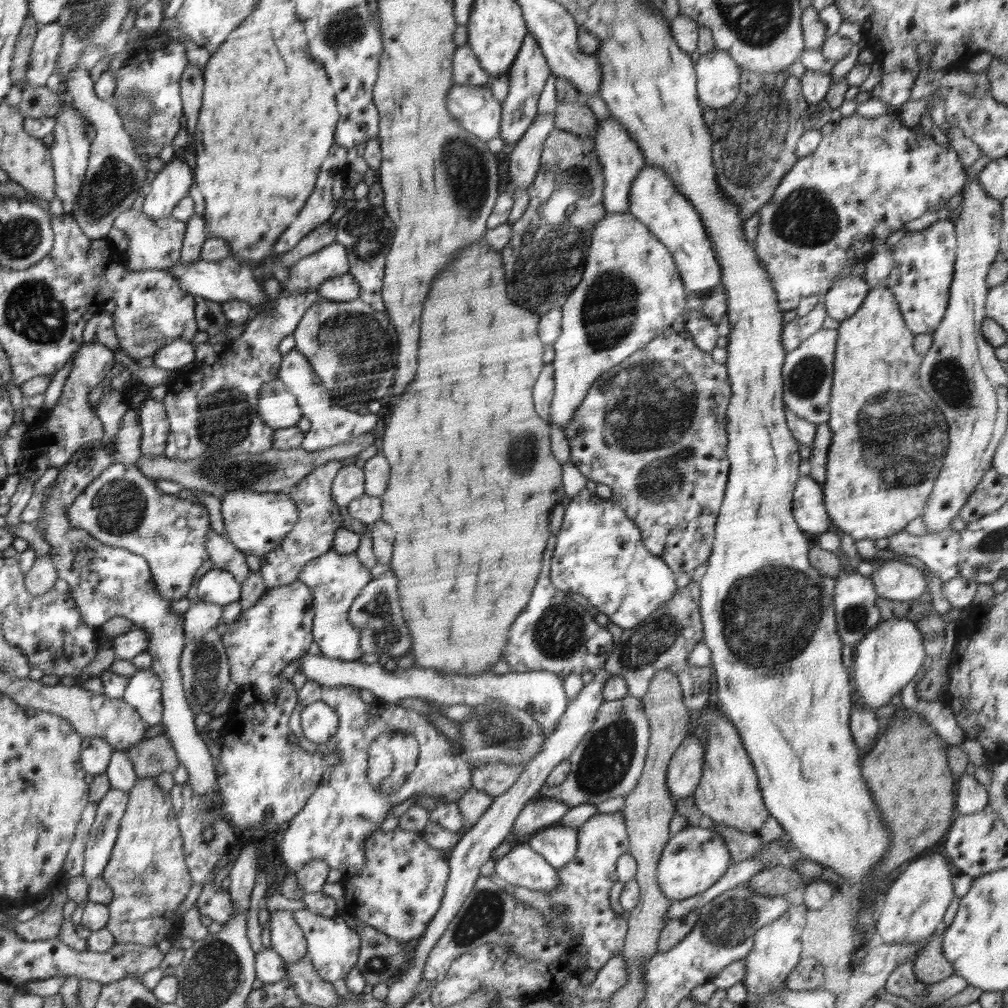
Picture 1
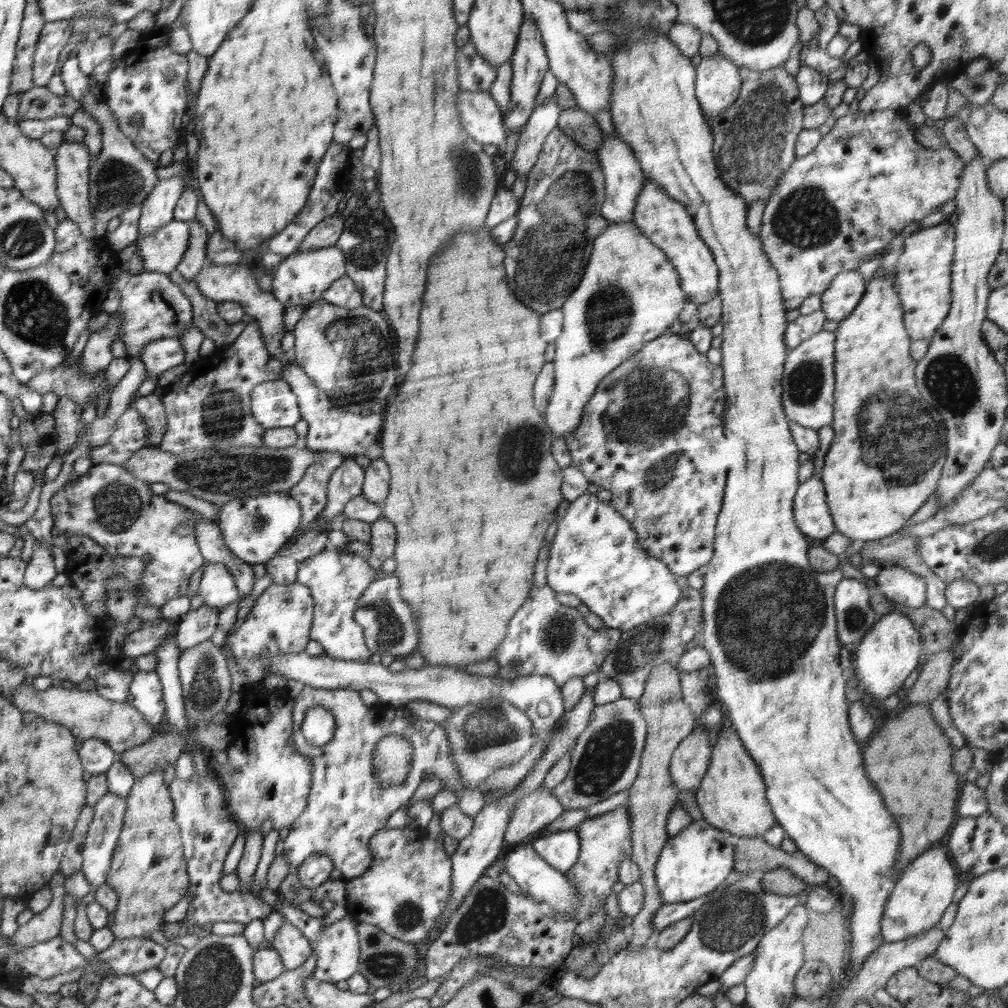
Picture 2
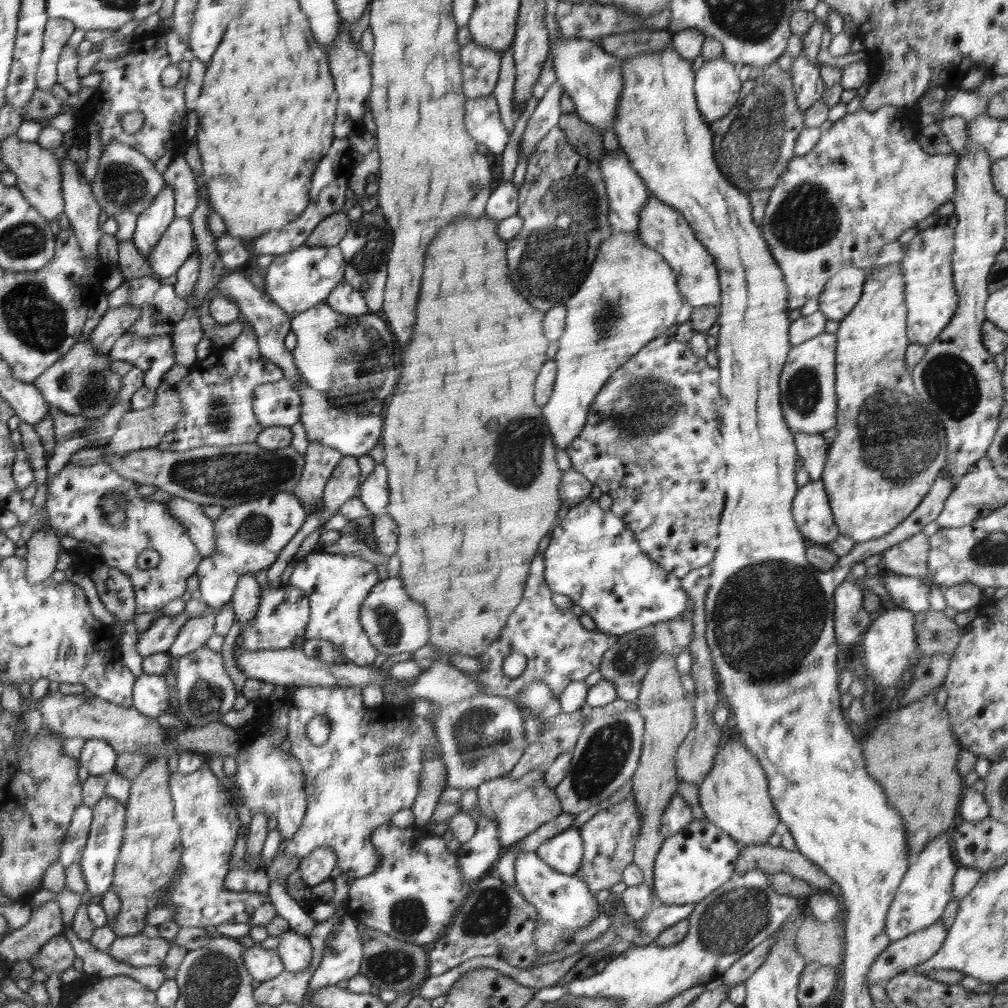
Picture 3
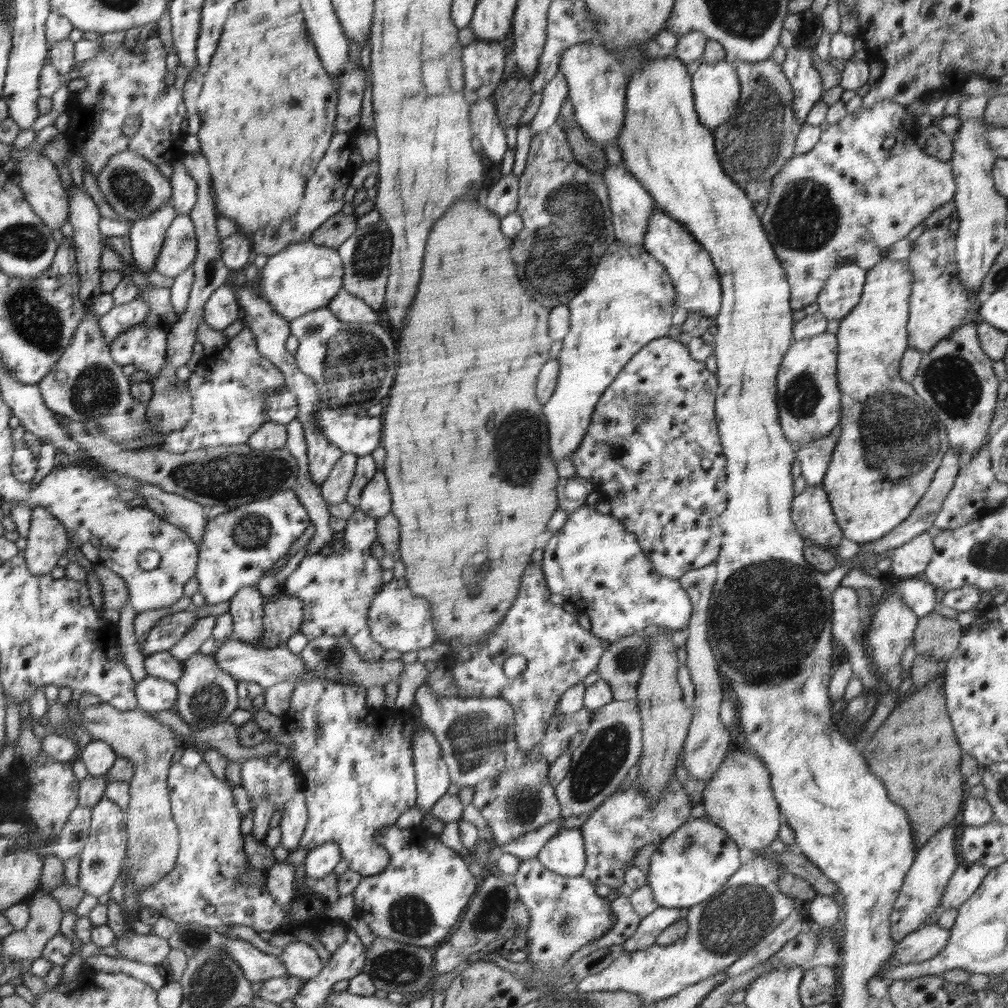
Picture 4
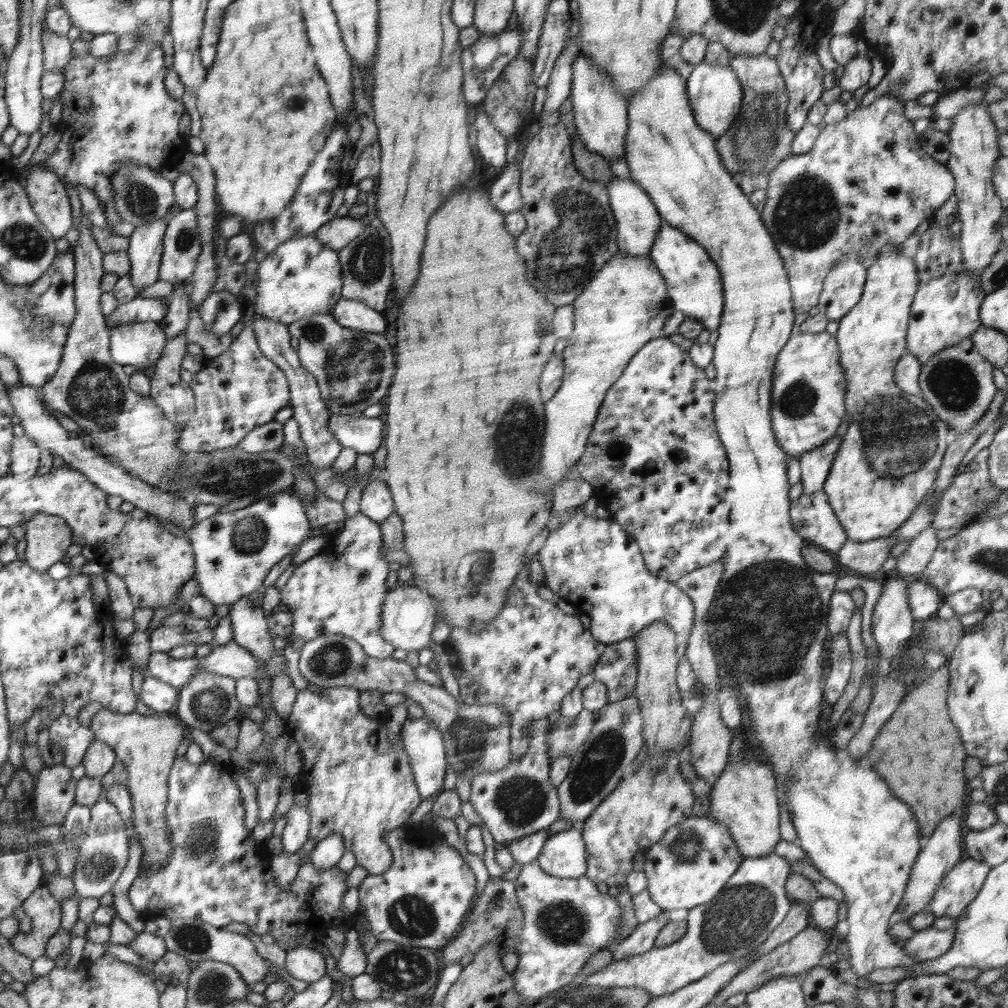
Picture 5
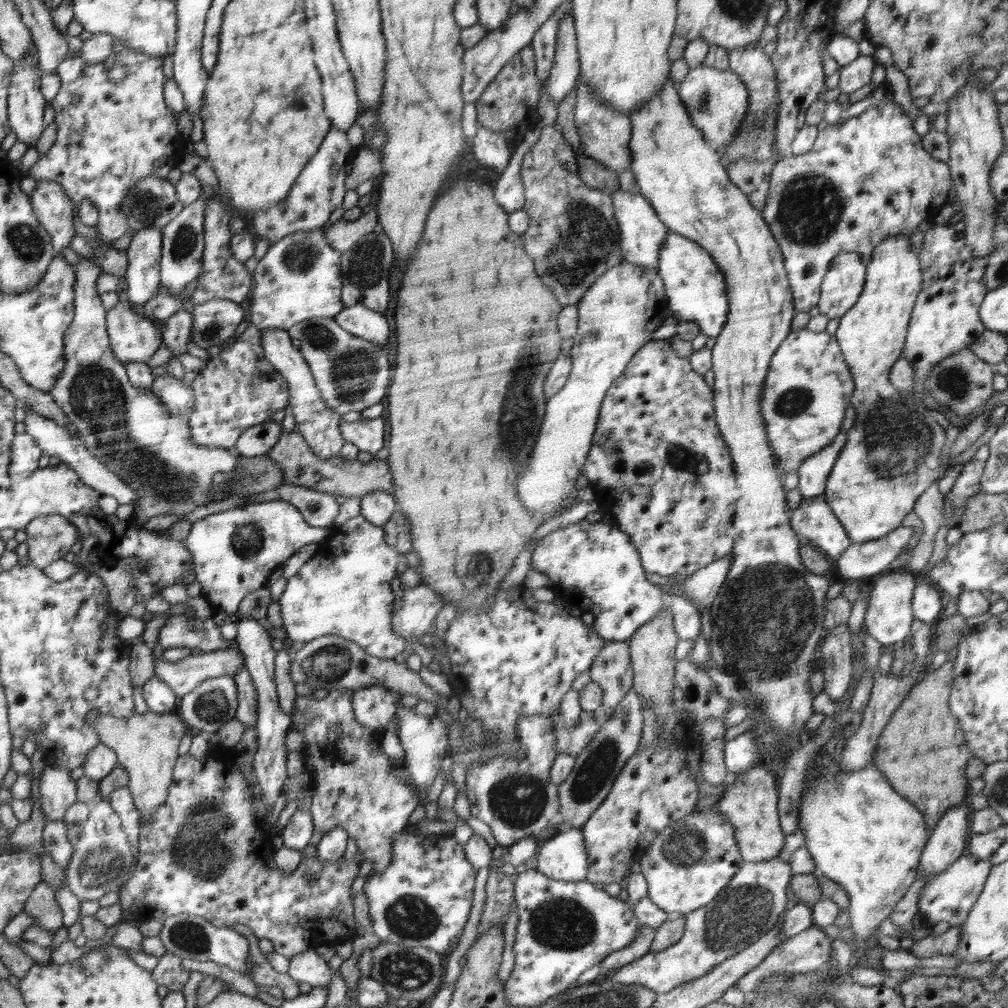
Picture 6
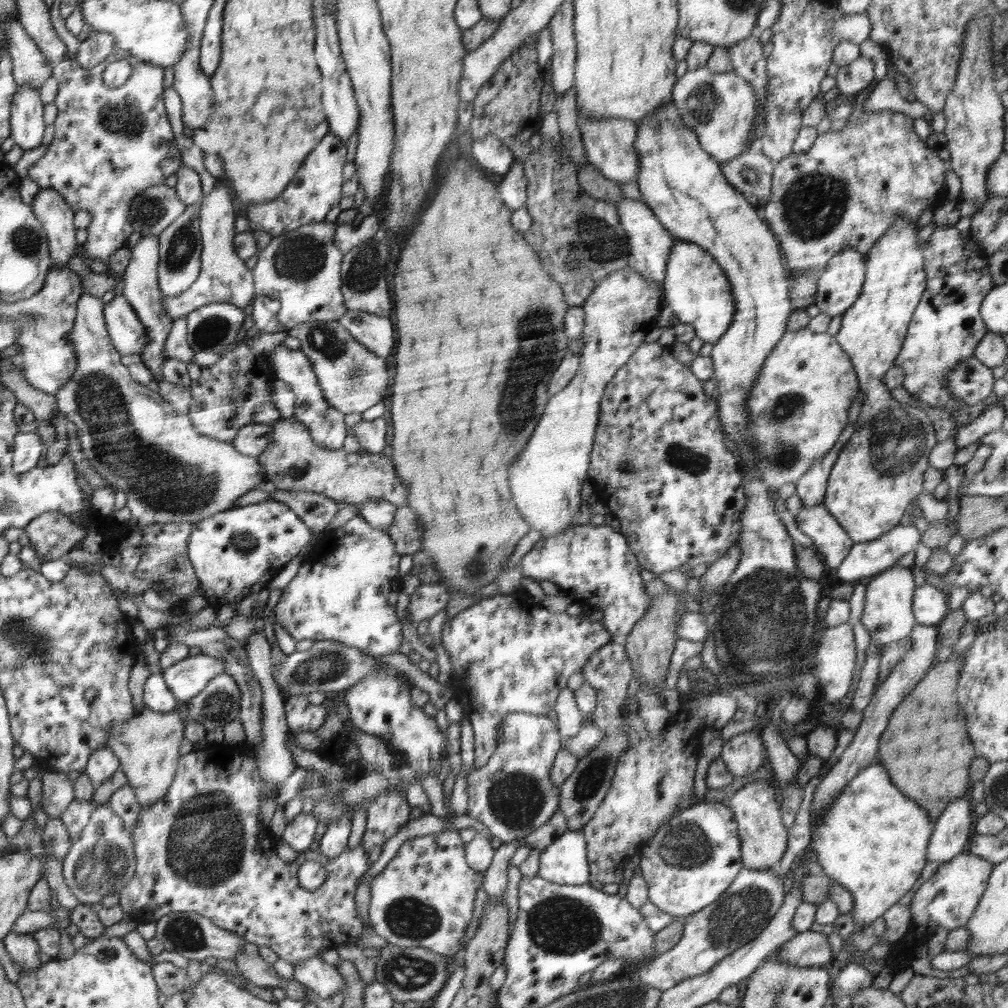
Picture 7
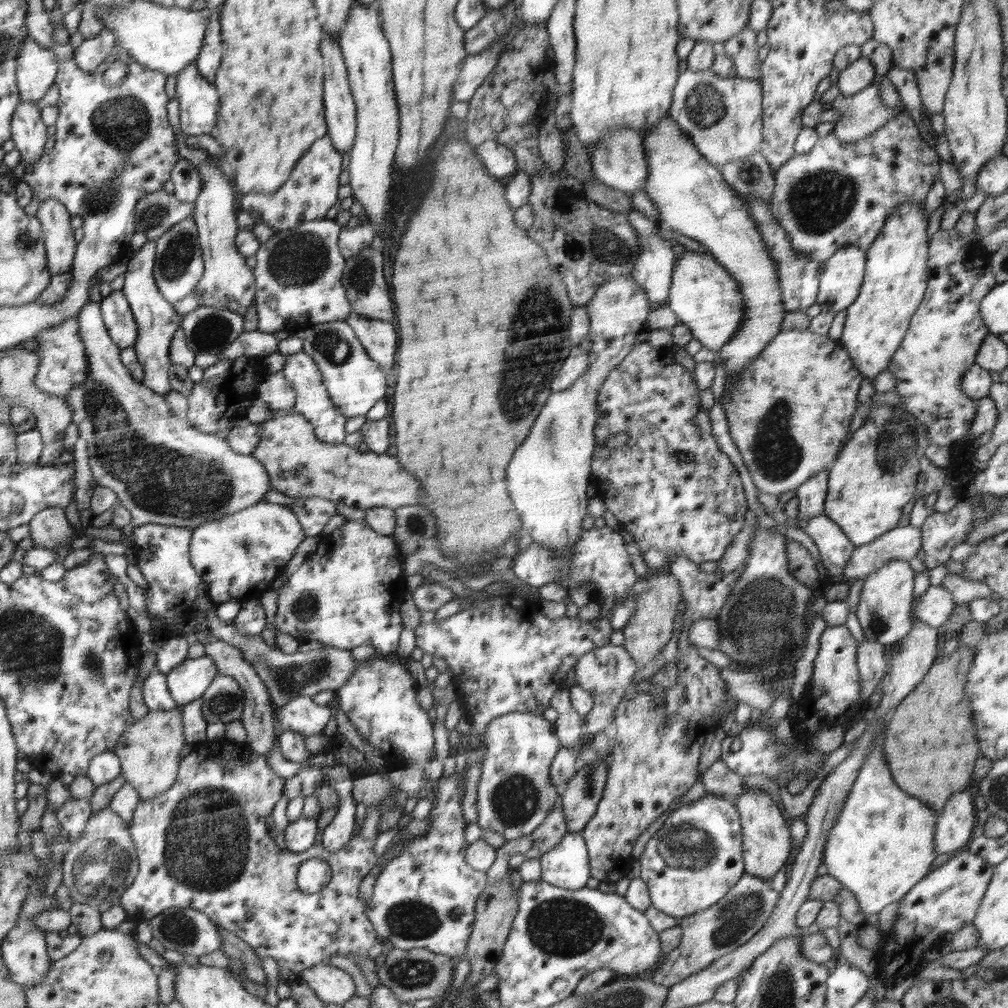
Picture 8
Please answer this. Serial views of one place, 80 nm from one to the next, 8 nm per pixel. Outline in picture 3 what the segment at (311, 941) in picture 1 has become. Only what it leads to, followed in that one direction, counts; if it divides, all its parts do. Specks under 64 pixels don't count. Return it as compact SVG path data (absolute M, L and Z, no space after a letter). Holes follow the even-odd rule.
M287 877L272 879L269 882L267 894L275 906L276 914L288 922L290 929L308 936L317 921L310 917L302 904L297 903L288 895L286 880ZM348 914L340 918L340 921L336 937L324 947L322 961L310 979L305 999L308 1003L314 991L336 985L340 980L348 980L359 973L363 944L358 933L357 921Z

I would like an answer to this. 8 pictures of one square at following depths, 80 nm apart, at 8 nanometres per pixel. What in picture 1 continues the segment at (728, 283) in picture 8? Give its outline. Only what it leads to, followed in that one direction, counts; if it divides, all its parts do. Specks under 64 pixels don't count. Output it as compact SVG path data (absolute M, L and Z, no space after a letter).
M643 165L630 189L629 212L644 223L650 235L664 243L672 253L684 289L689 294L702 292L704 298L709 296L721 282L722 276L722 268L718 263L712 240L706 235L697 210L679 190L676 190L671 178L661 166Z

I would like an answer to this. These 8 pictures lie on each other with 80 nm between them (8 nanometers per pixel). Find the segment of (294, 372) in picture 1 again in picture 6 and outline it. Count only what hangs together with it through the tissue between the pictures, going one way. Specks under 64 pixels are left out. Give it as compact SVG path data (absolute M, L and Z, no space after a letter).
M382 417L374 419L358 419L354 422L340 420L340 434L345 442L355 444L359 450L376 455L384 448L384 420Z

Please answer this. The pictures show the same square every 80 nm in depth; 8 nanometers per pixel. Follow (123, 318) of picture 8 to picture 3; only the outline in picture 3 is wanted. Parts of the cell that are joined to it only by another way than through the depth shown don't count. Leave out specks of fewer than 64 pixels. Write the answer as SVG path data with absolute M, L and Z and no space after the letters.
M126 332L112 345L109 358L126 361L144 372L143 386L156 390L165 374L177 363L170 335L142 338Z

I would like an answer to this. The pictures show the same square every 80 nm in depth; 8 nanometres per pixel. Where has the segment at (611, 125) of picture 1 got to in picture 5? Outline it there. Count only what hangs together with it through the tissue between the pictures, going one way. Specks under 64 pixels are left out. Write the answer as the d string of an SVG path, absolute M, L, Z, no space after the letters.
M613 176L611 183L607 185L607 191L609 192L609 205L616 223L618 250L632 257L648 257L663 221L652 202L652 198L631 178Z

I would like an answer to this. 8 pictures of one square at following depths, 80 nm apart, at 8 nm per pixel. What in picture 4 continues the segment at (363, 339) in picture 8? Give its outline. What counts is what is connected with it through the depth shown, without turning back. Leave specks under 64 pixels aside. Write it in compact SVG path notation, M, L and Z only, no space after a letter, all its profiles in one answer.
M344 286L328 303L327 308L342 322L377 322L379 319L383 319L382 313L372 310L362 298L348 294Z

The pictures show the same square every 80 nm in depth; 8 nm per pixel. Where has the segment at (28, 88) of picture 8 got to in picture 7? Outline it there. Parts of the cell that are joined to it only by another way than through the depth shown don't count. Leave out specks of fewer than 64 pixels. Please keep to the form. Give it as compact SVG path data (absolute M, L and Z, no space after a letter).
M9 16L3 24L11 57L14 59L14 77L18 86L34 86L40 90L53 73L53 67L44 58L43 51L16 16Z

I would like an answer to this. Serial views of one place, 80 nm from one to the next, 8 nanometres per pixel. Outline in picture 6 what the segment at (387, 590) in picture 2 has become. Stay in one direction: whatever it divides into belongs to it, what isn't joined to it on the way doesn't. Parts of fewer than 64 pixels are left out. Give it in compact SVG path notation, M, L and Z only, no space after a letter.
M424 584L404 591L402 600L392 604L394 632L409 645L428 632L438 612L443 607L440 595Z

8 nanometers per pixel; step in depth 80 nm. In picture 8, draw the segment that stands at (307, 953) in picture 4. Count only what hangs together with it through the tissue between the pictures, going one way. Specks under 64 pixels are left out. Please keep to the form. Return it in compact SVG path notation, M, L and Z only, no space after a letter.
M317 964L305 970L300 982L308 984L316 998L326 1004L343 1005L355 994L355 982L351 975L330 964Z

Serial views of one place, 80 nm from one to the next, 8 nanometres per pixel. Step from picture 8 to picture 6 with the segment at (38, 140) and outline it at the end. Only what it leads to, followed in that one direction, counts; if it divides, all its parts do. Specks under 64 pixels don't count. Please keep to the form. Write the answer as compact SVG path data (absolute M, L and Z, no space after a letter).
M29 54L14 64L8 100L12 132L28 147L44 130L42 114L46 100L40 92L42 74L37 64L37 54Z

